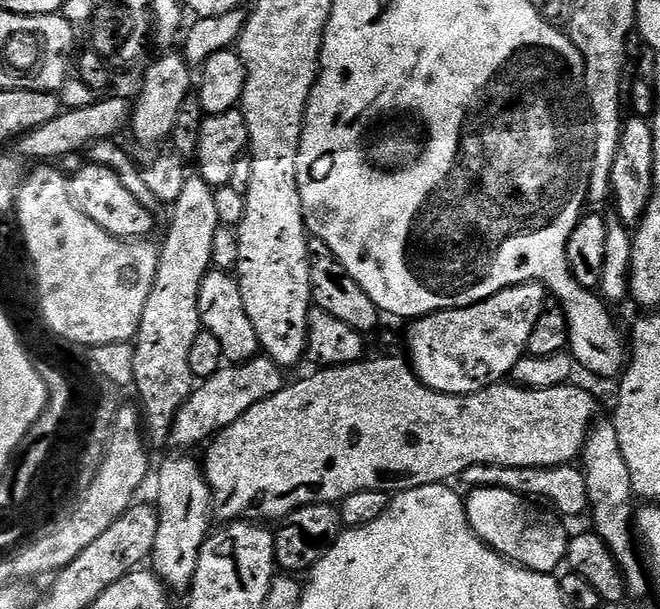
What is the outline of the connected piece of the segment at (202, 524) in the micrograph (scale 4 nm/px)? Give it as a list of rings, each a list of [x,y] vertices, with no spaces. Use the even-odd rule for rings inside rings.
[[[176,454],[169,460],[158,464],[159,469],[159,495],[154,505],[158,514],[158,534],[154,537],[154,550],[150,557],[151,571],[159,576],[173,593],[187,593],[192,587],[192,579],[198,570],[198,558],[205,540],[210,535],[208,519],[213,519],[212,489],[208,487],[208,479],[204,476],[204,469],[199,459],[195,460],[192,454]]]

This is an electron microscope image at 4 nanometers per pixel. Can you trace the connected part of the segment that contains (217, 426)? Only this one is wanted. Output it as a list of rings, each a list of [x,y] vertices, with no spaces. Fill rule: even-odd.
[[[257,354],[239,364],[221,366],[209,380],[197,383],[186,398],[186,402],[178,410],[172,423],[170,433],[171,443],[177,444],[177,449],[192,450],[195,444],[203,445],[211,441],[217,432],[226,426],[238,422],[250,406],[278,394],[286,387],[285,369],[270,359],[270,357]]]

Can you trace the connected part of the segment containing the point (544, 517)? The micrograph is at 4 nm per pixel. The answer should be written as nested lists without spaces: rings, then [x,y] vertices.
[[[472,488],[469,493],[464,502],[464,519],[487,548],[494,549],[499,556],[506,557],[513,564],[520,564],[535,572],[555,573],[555,568],[567,561],[570,532],[564,529],[565,521],[555,511],[543,512],[532,505],[535,503],[531,499],[501,488]]]

